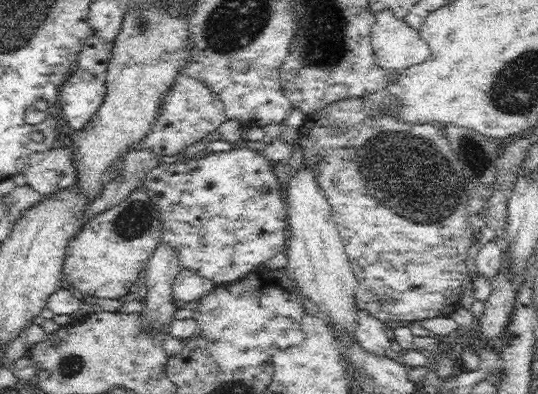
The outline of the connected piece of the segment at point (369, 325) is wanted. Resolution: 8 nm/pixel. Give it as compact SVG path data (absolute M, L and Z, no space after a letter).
M357 310L357 328L355 338L359 347L365 351L385 356L385 351L390 348L392 340L385 334L386 327L383 321L369 314L366 310Z

